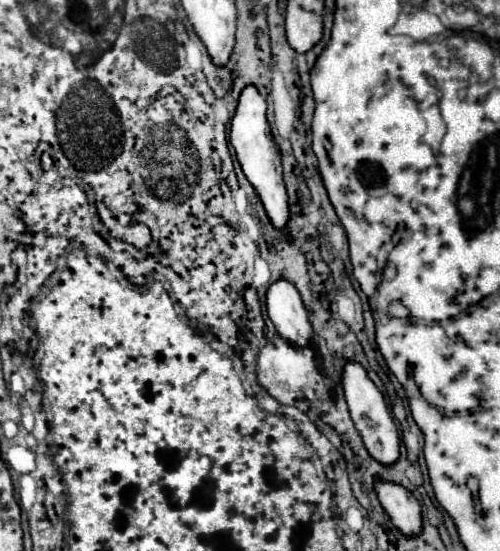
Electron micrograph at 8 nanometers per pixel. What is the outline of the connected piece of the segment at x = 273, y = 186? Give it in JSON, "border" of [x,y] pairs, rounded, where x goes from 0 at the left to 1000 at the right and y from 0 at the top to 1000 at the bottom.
{"border":[[[492,154],[480,169],[476,194],[472,194],[472,205],[464,212],[460,260],[472,274],[472,285],[484,299],[492,325],[504,332],[504,339],[520,354],[536,394],[544,397],[544,405],[552,405],[552,412],[568,412],[568,405],[576,401],[576,354],[572,354],[572,339],[564,332],[560,270],[548,260],[540,223],[532,216],[532,194],[536,194],[532,176],[508,154]]]}

